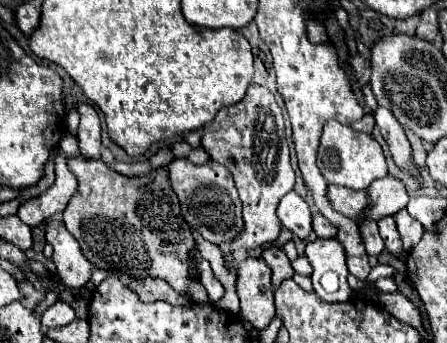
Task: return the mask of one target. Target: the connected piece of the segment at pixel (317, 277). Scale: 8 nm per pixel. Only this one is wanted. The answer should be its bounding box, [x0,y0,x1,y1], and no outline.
[306,238,353,302]

